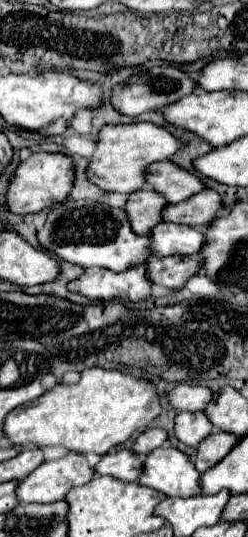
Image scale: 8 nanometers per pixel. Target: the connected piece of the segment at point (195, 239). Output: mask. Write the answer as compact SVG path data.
M163 223L151 233L151 249L159 257L195 255L205 247L205 235L189 225Z

